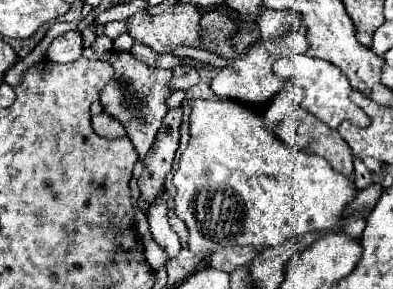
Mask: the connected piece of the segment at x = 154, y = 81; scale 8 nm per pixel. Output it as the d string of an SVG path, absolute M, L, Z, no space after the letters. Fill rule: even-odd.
M85 48L83 56L91 58L91 60L107 60L115 68L115 76L103 88L99 102L103 106L103 112L111 114L127 128L129 140L133 142L137 154L143 158L147 154L147 150L151 148L151 140L155 140L155 134L161 128L161 120L165 118L165 114L169 110L165 102L171 96L171 90L167 90L167 84L171 82L171 70L147 68L143 62L135 60L129 52L117 52L117 50L105 52L99 56L91 48Z

